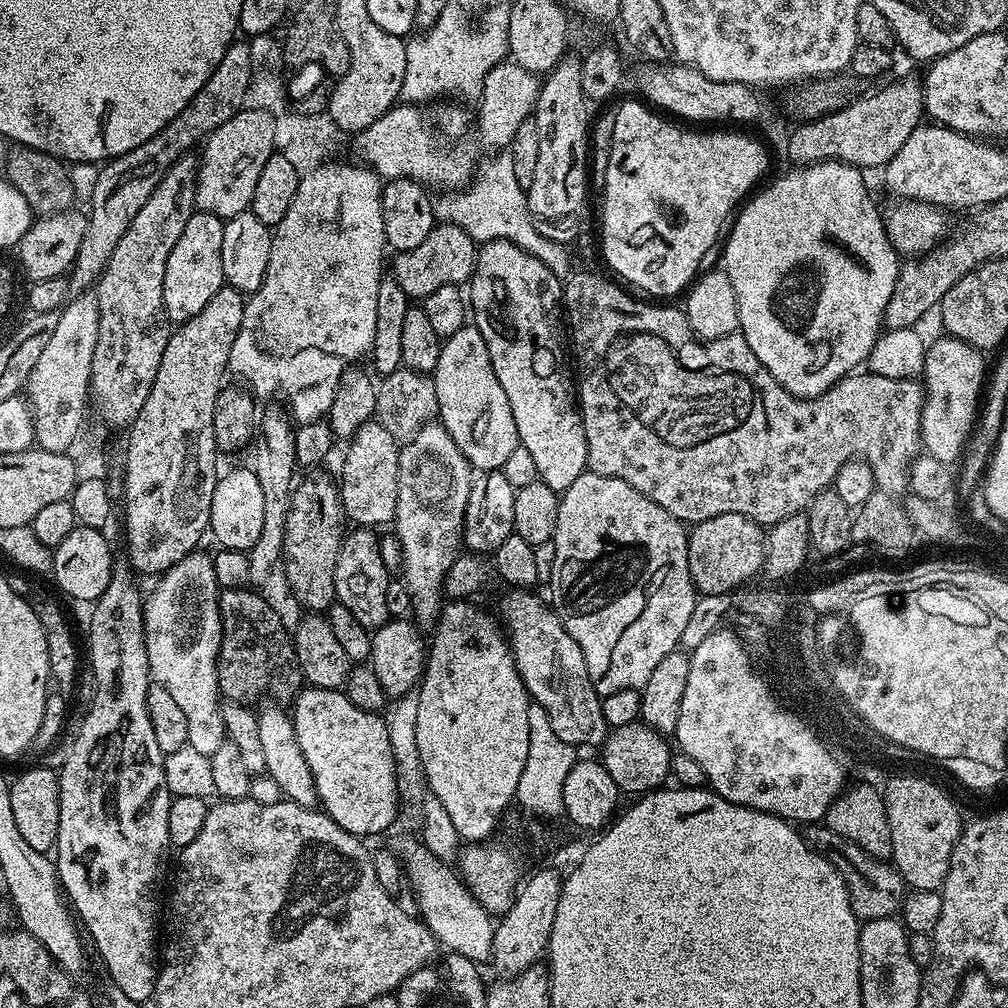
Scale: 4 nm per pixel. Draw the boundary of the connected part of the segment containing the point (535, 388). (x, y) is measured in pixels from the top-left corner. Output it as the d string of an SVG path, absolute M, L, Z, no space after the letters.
M490 240L479 245L476 253L476 268L472 271L470 281L470 289L472 288L472 300L470 296L470 316L474 321L474 327L480 331L482 338L486 342L486 350L490 350L490 358L494 366L494 374L498 374L498 382L502 382L502 390L506 390L506 399L510 401L510 410L514 414L514 426L518 430L518 438L522 446L526 446L526 450L530 450L530 454L534 457L534 463L538 466L538 479L546 486L550 486L550 490L554 490L558 494L571 486L574 478L578 478L578 474L586 471L588 466L588 447L586 446L586 434L584 433L584 420L578 411L578 396L574 391L574 380L568 377L568 368L564 365L564 344L566 348L566 336L560 333L560 324L562 328L562 281L550 270L550 266L546 266L546 262L542 262L538 258L534 258L534 254L530 254L526 250L522 250L514 242L509 240Z

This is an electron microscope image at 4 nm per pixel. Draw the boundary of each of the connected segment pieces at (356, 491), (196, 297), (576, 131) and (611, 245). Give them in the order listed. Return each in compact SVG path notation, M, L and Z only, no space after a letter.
M373 418L363 424L347 441L348 449L344 452L344 465L338 475L338 487L340 489L340 504L344 507L345 517L353 520L356 526L376 526L372 524L384 524L396 515L396 499L398 498L398 458L401 445L394 434L386 430L380 421Z
M193 211L189 215L186 226L182 226L182 234L178 234L178 242L174 242L174 250L170 250L170 258L166 258L166 278L164 279L164 309L168 312L169 321L173 325L185 324L226 281L222 274L222 230L224 221L209 212Z
M565 55L564 59L558 61L556 67L543 77L540 85L534 109L534 119L538 126L538 163L534 170L534 182L530 182L526 190L530 214L537 221L545 220L548 223L539 225L540 233L563 245L574 240L576 224L585 215L584 203L588 200L588 176L590 177L590 101L582 90L581 57L572 55Z
M628 100L615 109L608 168L602 173L604 213L598 222L598 244L602 258L604 254L605 262L625 285L633 284L628 286L641 288L652 298L676 296L680 291L681 295L695 281L701 271L700 263L716 239L718 244L738 205L761 183L760 175L768 168L768 152L754 137L740 132L691 132L691 127L681 126L636 100Z

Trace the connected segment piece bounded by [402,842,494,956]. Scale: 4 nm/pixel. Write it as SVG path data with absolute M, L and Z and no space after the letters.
M419 843L408 844L402 852L402 868L407 883L412 883L412 892L416 895L416 908L419 919L436 936L437 945L448 947L449 953L468 956L468 948L492 947L494 931L493 917L472 896L472 891L464 885L457 871L444 864Z

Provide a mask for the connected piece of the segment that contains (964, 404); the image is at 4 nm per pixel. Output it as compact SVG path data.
M944 334L941 337L941 340L936 340L933 344L931 341L924 353L922 373L924 405L920 415L920 443L923 451L933 455L939 462L955 465L963 457L965 447L976 426L976 418L982 403L982 393L986 387L985 353L953 336Z

